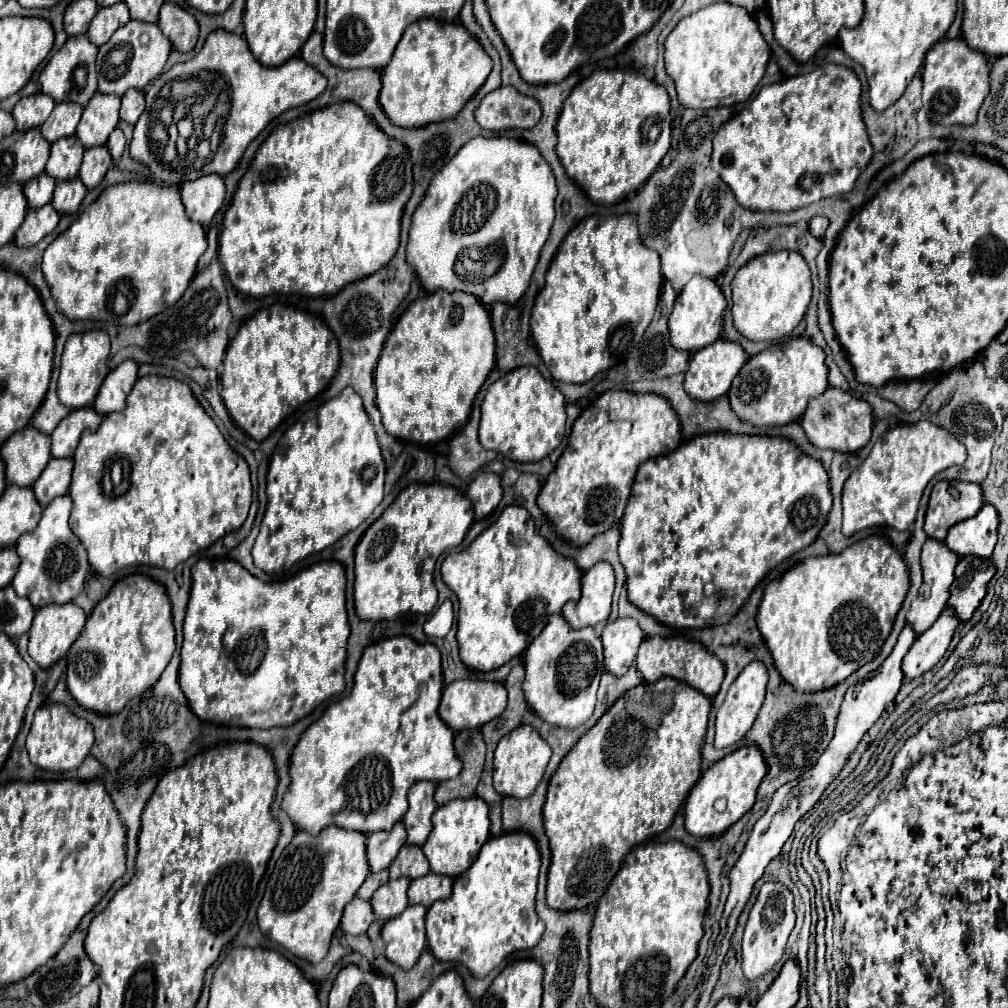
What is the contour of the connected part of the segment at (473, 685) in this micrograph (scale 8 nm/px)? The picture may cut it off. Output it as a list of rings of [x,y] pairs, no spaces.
[[[456,680],[448,684],[442,692],[442,702],[440,702],[440,718],[448,722],[448,726],[454,732],[468,730],[468,728],[478,728],[484,722],[490,722],[492,718],[500,716],[506,706],[506,690],[500,682],[480,682],[480,680]]]

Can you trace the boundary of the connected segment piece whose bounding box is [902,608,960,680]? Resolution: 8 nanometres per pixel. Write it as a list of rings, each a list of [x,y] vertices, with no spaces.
[[[946,608],[944,614],[940,614],[940,618],[932,624],[932,628],[928,628],[924,636],[916,638],[916,642],[902,660],[902,672],[906,680],[918,678],[938,664],[938,660],[946,654],[958,624],[960,622],[952,614],[952,610]]]

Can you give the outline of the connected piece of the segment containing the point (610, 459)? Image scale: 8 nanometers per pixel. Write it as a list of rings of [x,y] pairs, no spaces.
[[[608,390],[592,406],[588,406],[574,422],[568,446],[564,448],[556,464],[556,470],[546,478],[538,494],[538,506],[550,520],[554,532],[566,544],[586,546],[594,536],[604,534],[606,530],[610,530],[620,522],[626,502],[630,498],[638,466],[648,458],[656,458],[676,450],[680,440],[682,440],[680,422],[676,418],[676,412],[668,406],[668,402],[664,402],[664,398],[656,394],[632,394],[624,390]]]

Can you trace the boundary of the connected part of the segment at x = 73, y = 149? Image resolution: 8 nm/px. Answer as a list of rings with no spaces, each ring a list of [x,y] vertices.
[[[76,136],[60,138],[50,148],[50,160],[46,164],[46,172],[56,182],[72,180],[78,176],[80,164],[82,164],[84,146]]]

